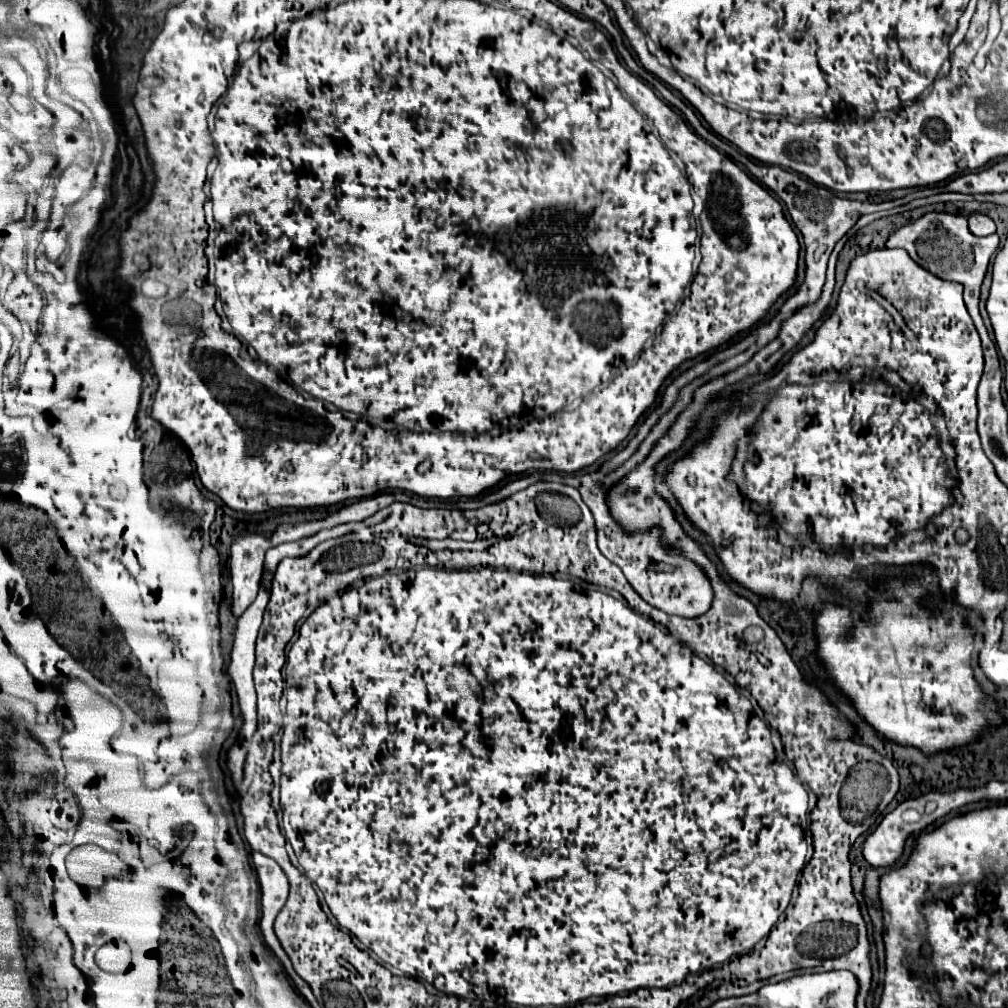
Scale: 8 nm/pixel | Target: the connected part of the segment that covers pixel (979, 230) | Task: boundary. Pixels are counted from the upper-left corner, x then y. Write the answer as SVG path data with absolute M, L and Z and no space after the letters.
M982 213L970 215L970 217L968 217L968 223L970 223L970 231L972 231L974 235L986 237L986 235L996 233L996 225L994 225L994 221L992 221L988 215L982 215Z

